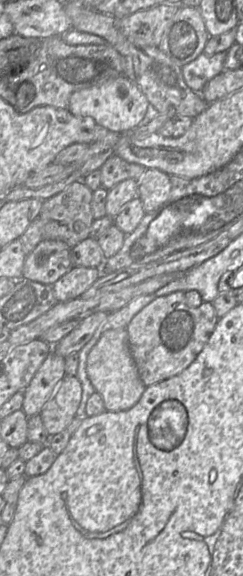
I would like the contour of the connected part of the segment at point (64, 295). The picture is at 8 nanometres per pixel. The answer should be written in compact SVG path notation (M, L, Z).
M73 267L53 285L58 302L67 302L79 298L101 276L100 268Z

